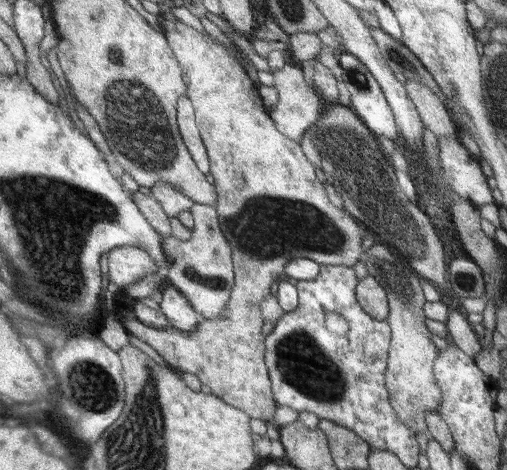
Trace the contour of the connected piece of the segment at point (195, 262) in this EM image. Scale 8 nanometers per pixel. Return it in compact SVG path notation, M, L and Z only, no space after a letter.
M195 203L191 211L195 226L188 241L164 237L164 251L170 264L164 280L173 283L204 318L218 319L229 304L236 283L234 252L214 205Z

